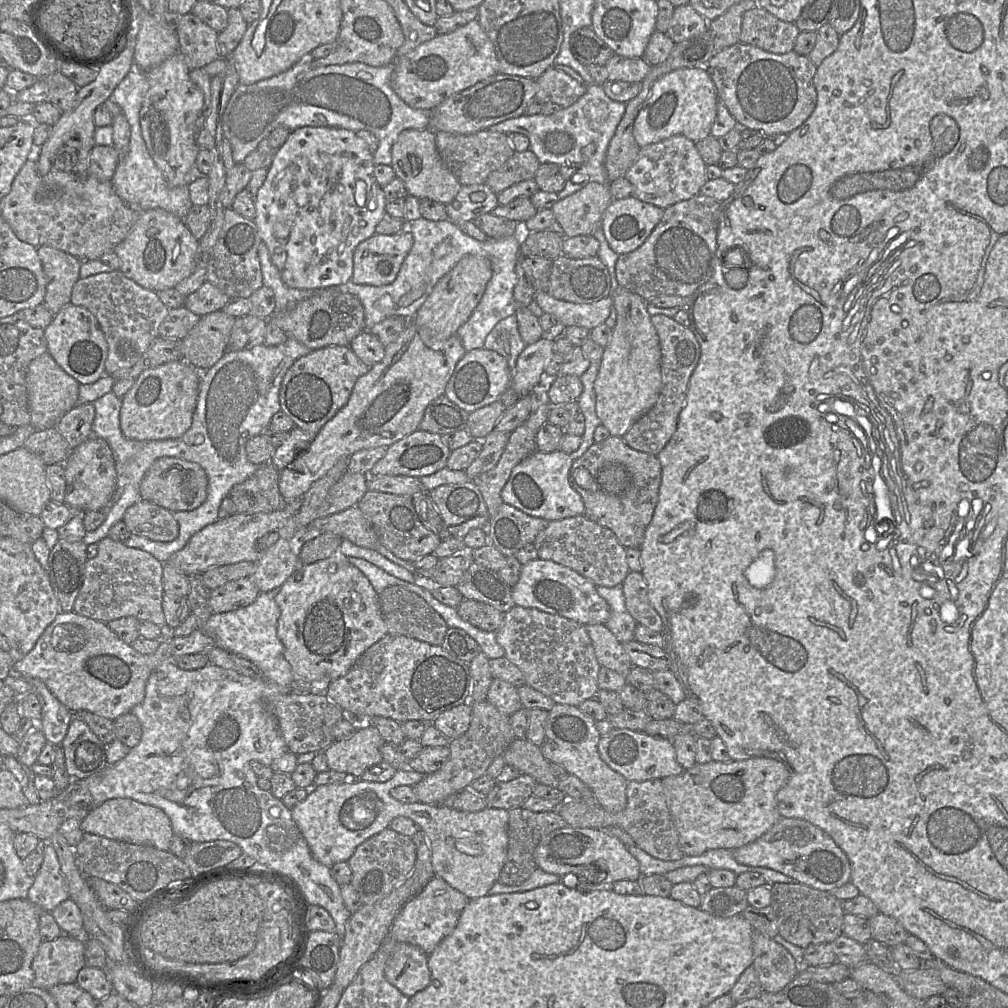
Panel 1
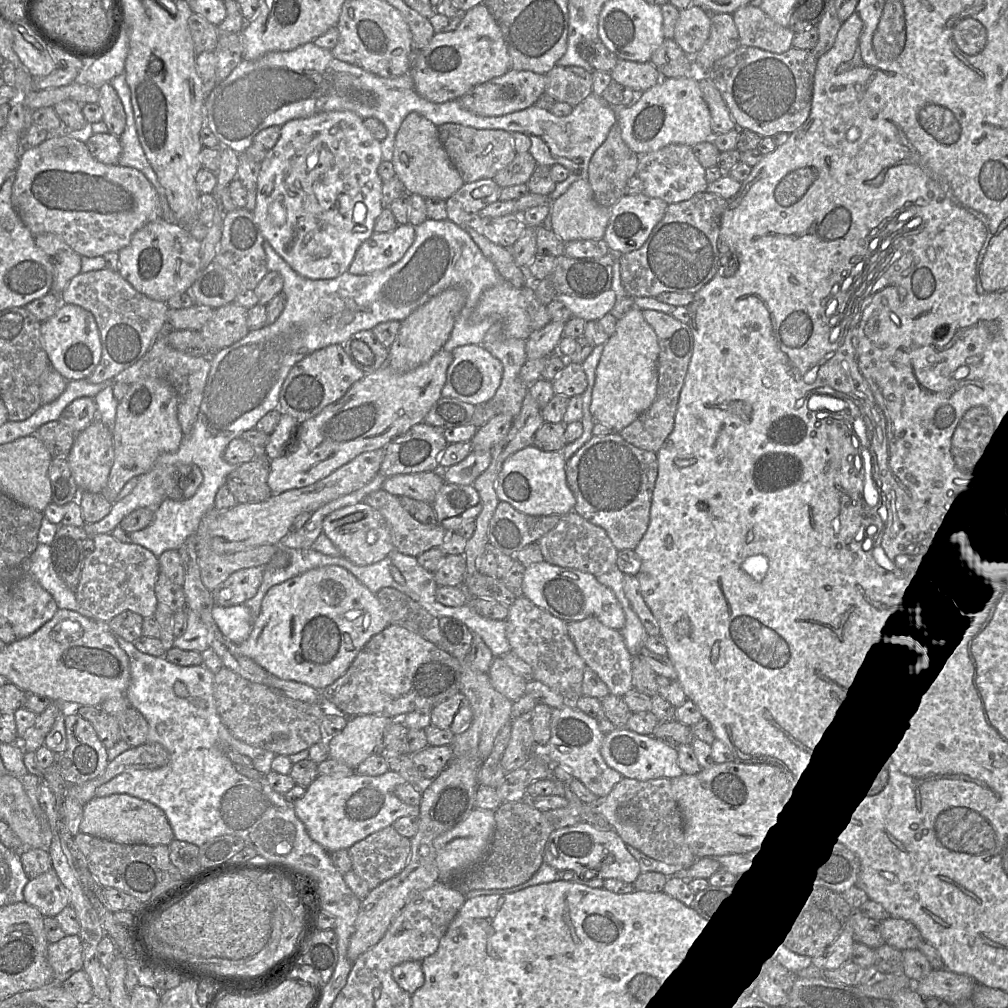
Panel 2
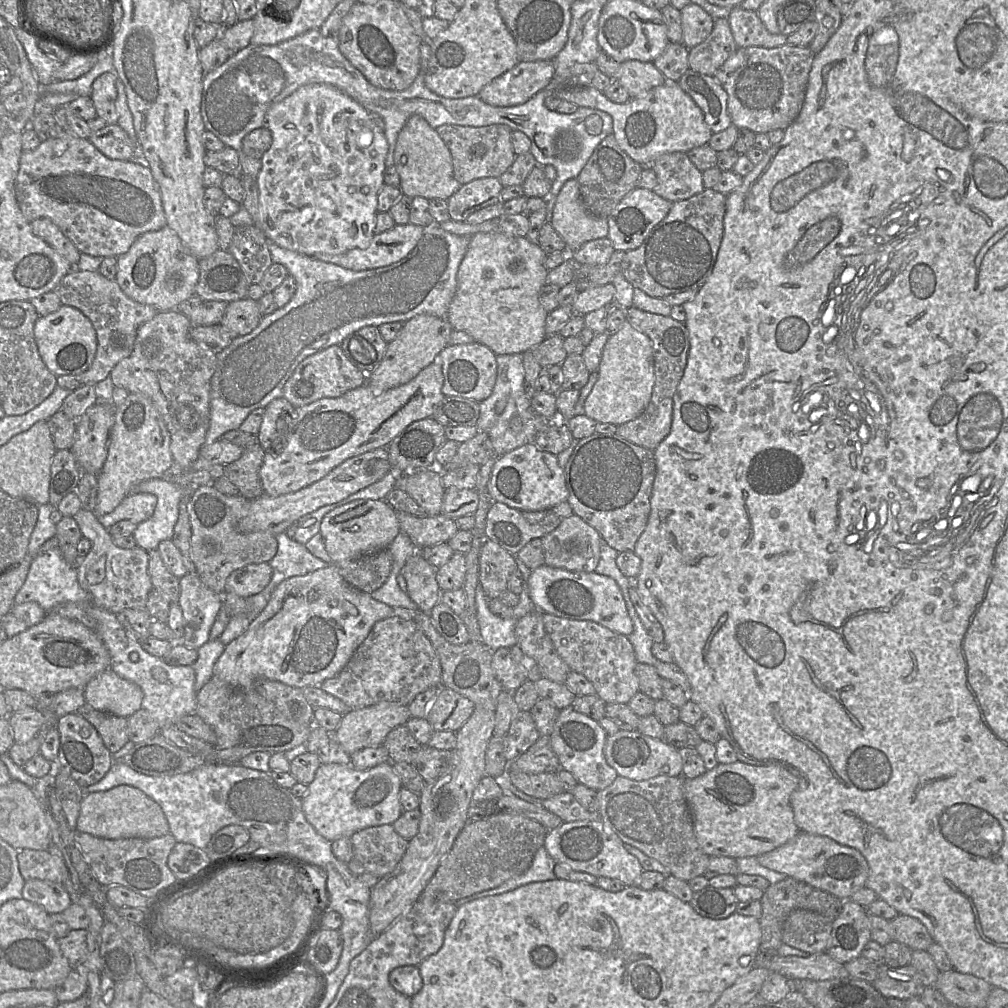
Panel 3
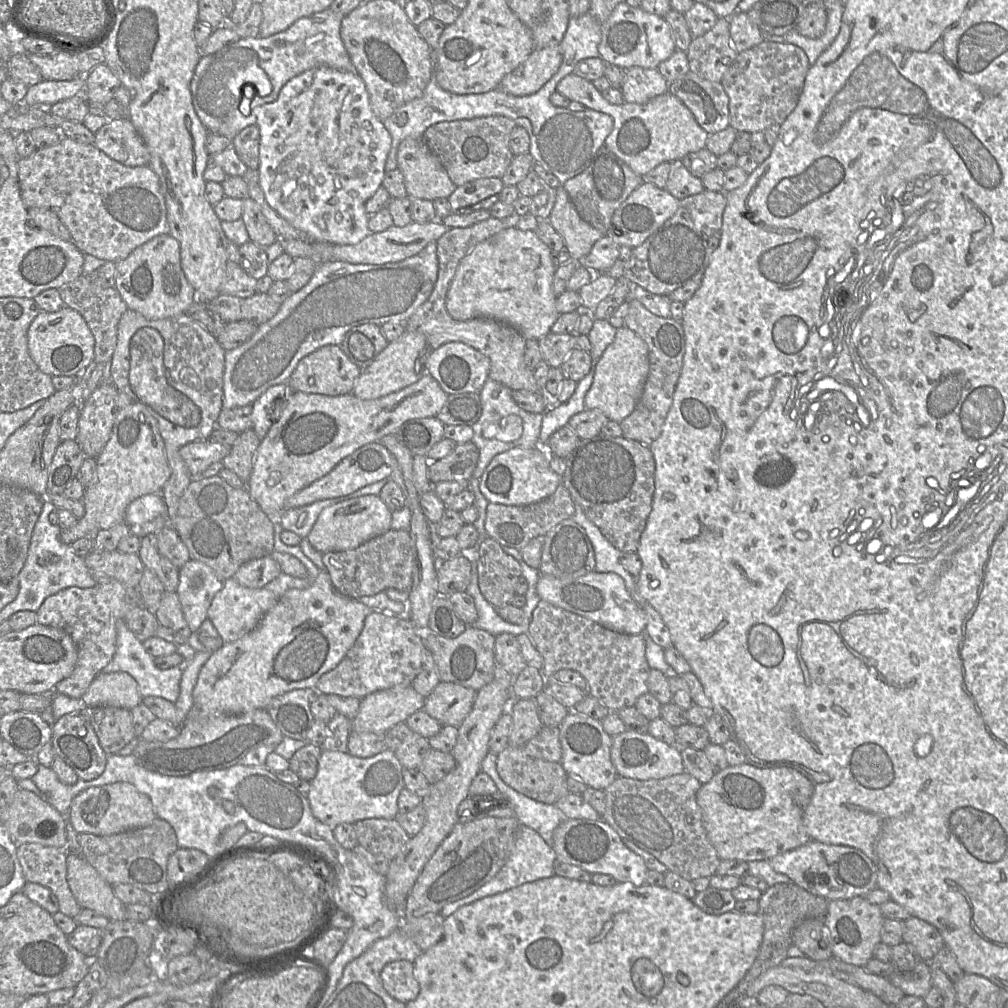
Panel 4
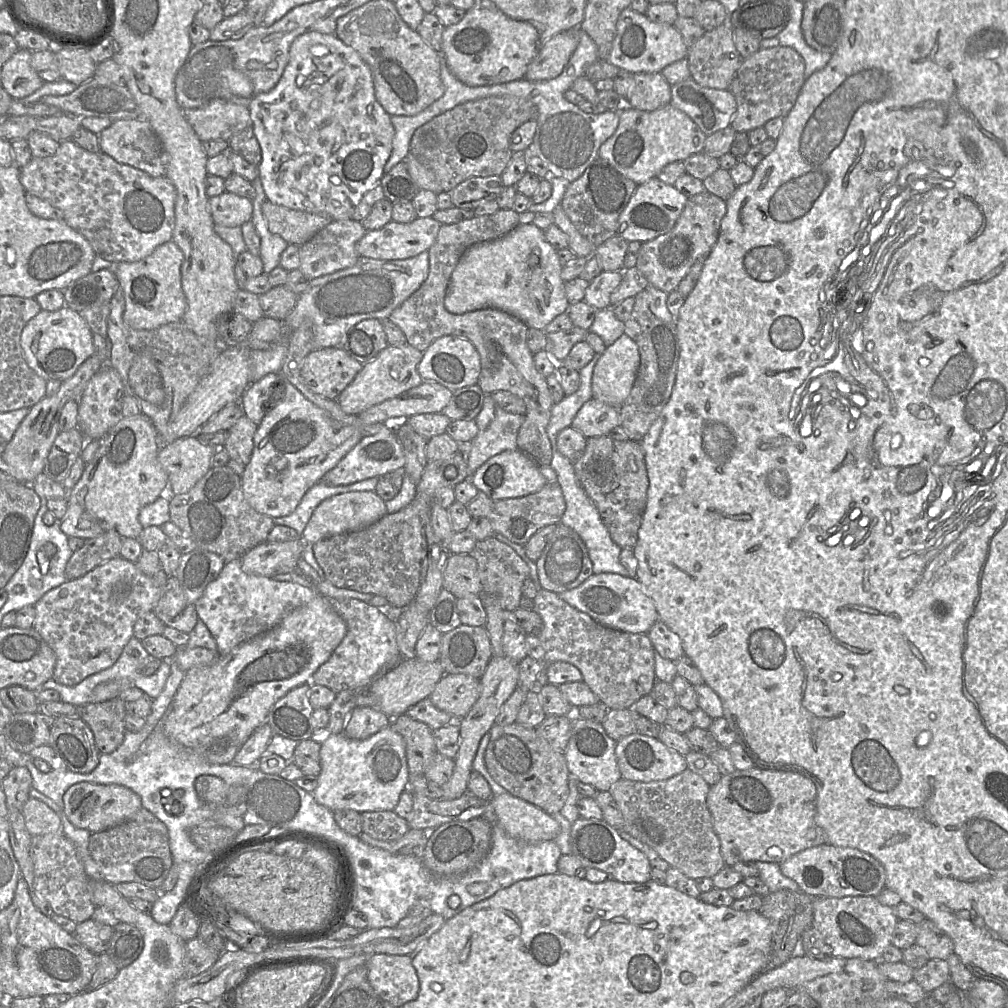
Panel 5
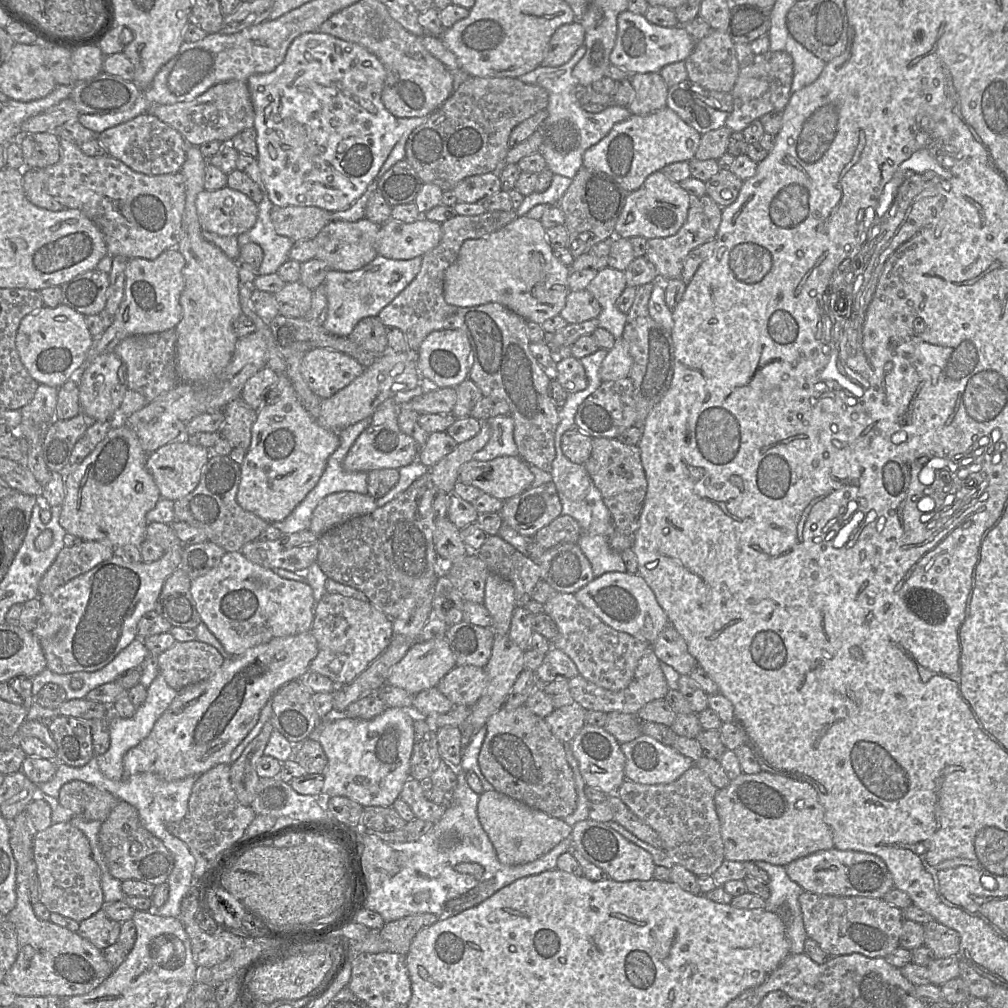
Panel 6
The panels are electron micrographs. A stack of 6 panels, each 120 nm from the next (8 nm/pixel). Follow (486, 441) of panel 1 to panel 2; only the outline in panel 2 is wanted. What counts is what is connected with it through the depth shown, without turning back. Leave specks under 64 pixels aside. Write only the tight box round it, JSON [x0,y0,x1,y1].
[433,451,491,485]

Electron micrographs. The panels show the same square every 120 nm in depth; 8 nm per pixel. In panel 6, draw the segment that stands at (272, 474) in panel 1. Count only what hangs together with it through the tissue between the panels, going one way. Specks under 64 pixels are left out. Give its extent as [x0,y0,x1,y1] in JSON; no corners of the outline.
[220,397,258,451]

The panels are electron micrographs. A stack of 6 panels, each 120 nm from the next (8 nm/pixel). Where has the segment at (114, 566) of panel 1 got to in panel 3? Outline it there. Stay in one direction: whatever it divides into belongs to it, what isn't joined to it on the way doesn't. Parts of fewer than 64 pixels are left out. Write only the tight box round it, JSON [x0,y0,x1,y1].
[73,508,153,614]

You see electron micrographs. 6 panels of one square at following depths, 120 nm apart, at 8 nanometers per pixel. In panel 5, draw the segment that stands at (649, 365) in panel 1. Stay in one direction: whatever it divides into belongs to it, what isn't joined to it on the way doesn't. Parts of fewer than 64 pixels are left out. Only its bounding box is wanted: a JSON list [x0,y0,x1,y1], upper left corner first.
[592,333,640,408]

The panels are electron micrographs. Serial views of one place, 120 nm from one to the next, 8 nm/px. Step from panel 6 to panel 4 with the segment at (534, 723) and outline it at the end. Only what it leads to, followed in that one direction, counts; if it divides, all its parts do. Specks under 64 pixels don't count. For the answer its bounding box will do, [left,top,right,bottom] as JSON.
[497,746,569,804]

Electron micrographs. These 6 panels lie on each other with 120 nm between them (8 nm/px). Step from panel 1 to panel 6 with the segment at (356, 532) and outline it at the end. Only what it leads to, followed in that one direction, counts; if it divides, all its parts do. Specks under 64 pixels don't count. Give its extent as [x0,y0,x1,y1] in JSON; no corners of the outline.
[309,491,377,536]

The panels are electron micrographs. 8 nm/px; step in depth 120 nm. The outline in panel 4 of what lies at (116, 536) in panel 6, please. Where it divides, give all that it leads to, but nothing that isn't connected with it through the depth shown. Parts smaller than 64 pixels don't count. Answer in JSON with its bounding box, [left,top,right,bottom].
[61,402,170,545]

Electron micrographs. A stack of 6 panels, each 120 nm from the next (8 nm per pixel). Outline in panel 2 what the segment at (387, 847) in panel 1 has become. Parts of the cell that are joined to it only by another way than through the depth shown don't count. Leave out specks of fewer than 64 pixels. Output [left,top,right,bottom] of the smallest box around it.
[349,826,411,890]

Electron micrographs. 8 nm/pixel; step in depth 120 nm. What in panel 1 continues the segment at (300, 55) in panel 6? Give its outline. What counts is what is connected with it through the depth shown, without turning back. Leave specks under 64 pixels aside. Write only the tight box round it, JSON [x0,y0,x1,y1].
[254,126,386,289]

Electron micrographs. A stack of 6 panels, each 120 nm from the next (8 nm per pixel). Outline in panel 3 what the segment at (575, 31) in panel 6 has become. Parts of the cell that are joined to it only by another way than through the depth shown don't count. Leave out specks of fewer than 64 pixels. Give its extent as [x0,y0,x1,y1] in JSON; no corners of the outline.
[478,59,554,106]

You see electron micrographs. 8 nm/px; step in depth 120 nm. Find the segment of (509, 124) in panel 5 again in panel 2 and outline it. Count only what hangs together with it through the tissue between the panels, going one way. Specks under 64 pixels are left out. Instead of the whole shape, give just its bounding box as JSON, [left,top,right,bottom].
[438,123,517,183]

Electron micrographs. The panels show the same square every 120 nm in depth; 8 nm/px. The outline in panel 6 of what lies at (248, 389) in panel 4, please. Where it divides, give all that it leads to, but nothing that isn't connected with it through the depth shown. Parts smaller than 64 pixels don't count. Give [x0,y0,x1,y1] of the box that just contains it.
[323,255,422,337]

